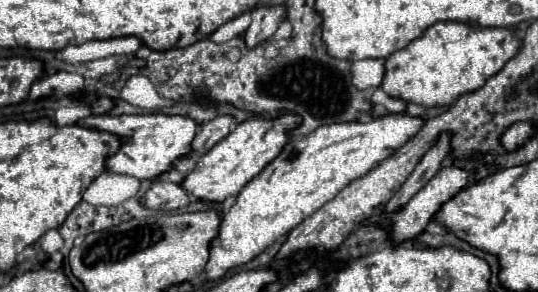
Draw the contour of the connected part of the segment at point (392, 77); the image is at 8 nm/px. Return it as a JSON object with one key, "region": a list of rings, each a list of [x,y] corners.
{"region":[[[445,21],[445,23],[435,23],[431,25],[421,37],[413,39],[405,49],[395,51],[385,59],[385,71],[387,75],[383,77],[381,89],[389,97],[403,99],[405,103],[415,103],[421,107],[437,107],[437,105],[451,105],[457,97],[463,93],[471,93],[479,89],[489,77],[499,73],[499,69],[515,57],[519,51],[519,39],[513,35],[511,29],[505,27],[471,27],[465,23],[457,21]]]}

